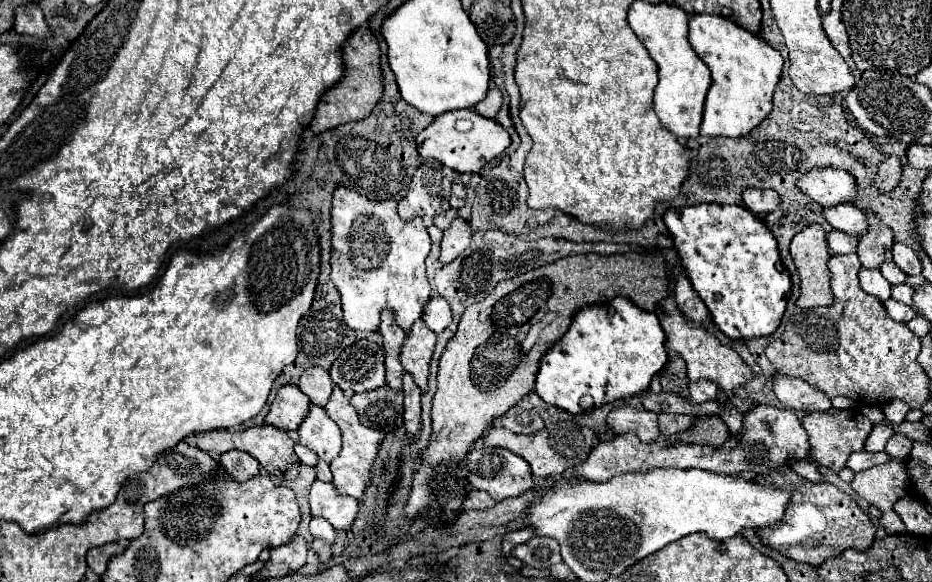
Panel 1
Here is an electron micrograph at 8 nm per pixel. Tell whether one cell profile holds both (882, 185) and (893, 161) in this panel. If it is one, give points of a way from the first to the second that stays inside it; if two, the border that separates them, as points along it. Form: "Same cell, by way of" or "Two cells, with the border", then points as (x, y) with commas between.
Same cell, by way of (885, 184)

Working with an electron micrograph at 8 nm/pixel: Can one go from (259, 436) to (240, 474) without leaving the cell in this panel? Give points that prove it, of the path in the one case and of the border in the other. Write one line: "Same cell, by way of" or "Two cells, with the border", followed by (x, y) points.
Two cells, with the border (217, 458), (222, 453), (226, 453), (226, 451), (239, 449), (240, 451), (246, 451), (254, 459), (257, 459), (263, 471)

